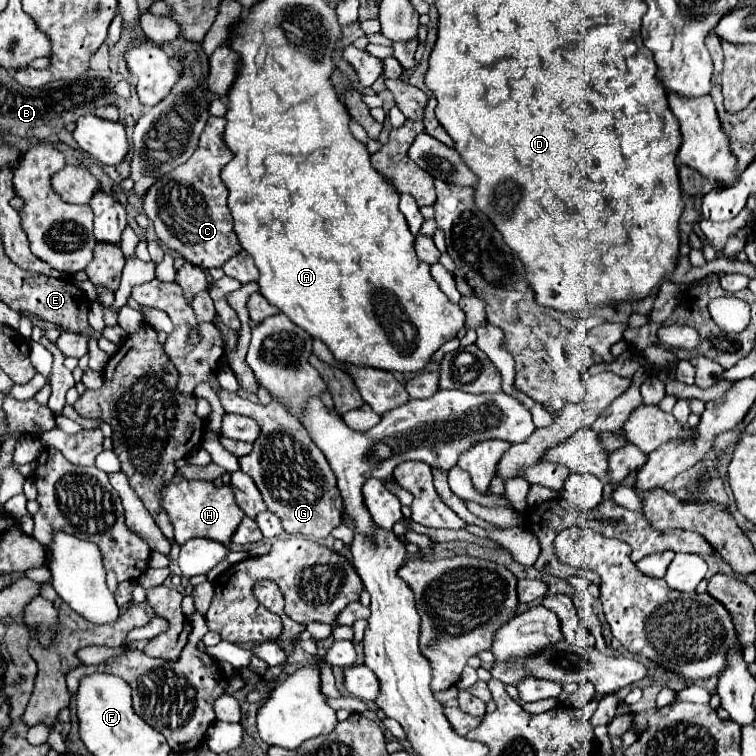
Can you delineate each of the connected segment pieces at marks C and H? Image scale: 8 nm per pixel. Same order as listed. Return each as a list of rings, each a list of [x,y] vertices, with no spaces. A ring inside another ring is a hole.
[[[210,117],[196,153],[180,167],[160,177],[144,197],[144,211],[154,223],[158,239],[172,251],[180,253],[196,267],[222,267],[230,257],[242,251],[242,245],[232,229],[228,213],[228,189],[220,179],[222,167],[232,159],[232,151],[224,145],[224,117]]]
[[[176,473],[172,481],[164,489],[160,489],[160,495],[162,507],[166,509],[170,523],[174,527],[174,537],[178,545],[184,545],[192,537],[206,537],[228,545],[232,533],[236,531],[244,517],[244,511],[236,505],[230,485],[214,487],[214,483],[210,481],[188,481]]]

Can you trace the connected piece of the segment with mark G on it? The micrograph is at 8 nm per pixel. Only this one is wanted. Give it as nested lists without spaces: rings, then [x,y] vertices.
[[[228,391],[218,393],[218,397],[226,413],[252,417],[260,425],[260,437],[254,441],[252,453],[238,461],[240,469],[254,479],[268,509],[282,519],[284,531],[316,539],[328,537],[330,531],[342,523],[342,497],[326,457],[312,443],[304,427],[278,403],[260,405]]]

